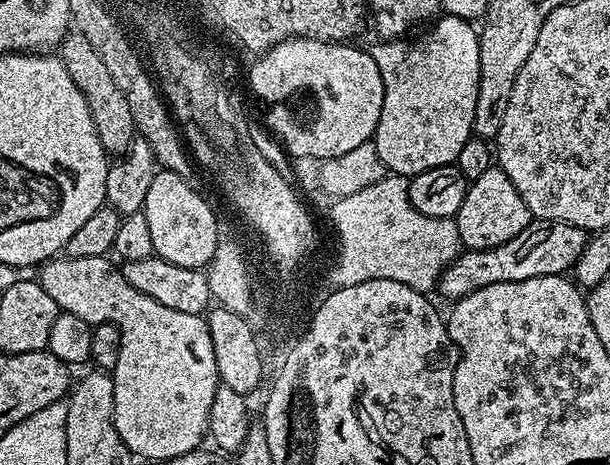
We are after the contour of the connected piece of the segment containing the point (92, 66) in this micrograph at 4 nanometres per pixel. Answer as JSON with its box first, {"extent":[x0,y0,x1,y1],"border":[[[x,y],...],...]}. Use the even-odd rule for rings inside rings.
{"extent":[59,30,135,153],"border":[[[70,30],[65,33],[65,37],[62,38],[59,45],[59,55],[67,74],[71,74],[71,82],[75,82],[75,86],[79,86],[83,98],[87,98],[87,106],[91,110],[91,118],[95,122],[95,130],[99,134],[99,142],[105,148],[106,153],[124,153],[135,139],[133,115],[131,114],[131,106],[127,106],[127,98],[123,94],[123,90],[119,90],[119,86],[115,86],[115,78],[111,78],[103,58],[99,58],[99,53],[95,51],[95,46],[91,46],[91,42],[87,42],[87,38],[80,30]]]}

